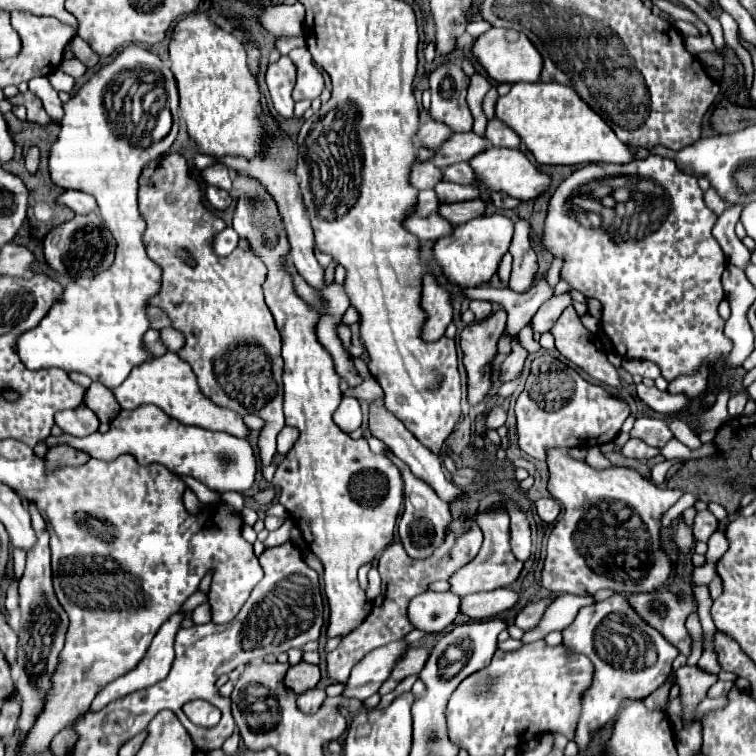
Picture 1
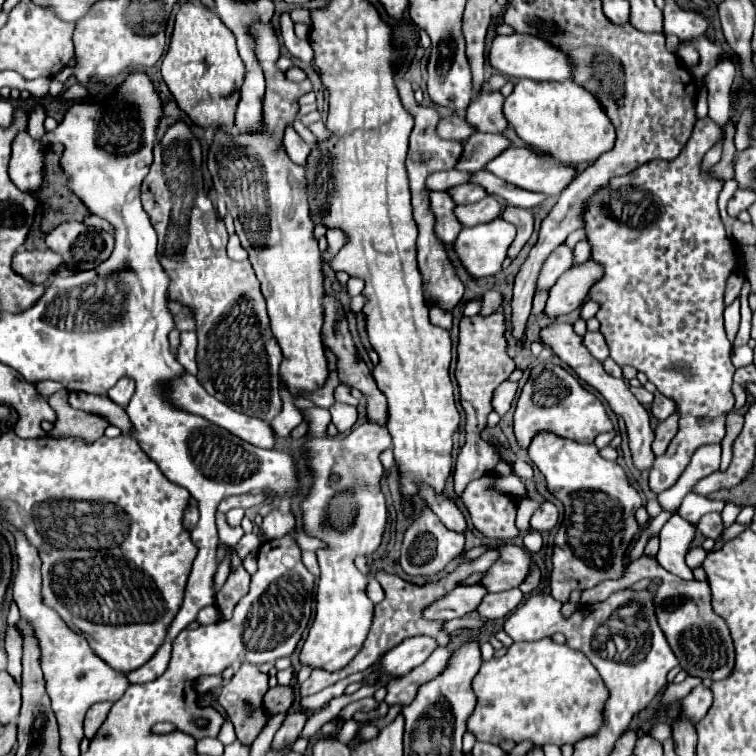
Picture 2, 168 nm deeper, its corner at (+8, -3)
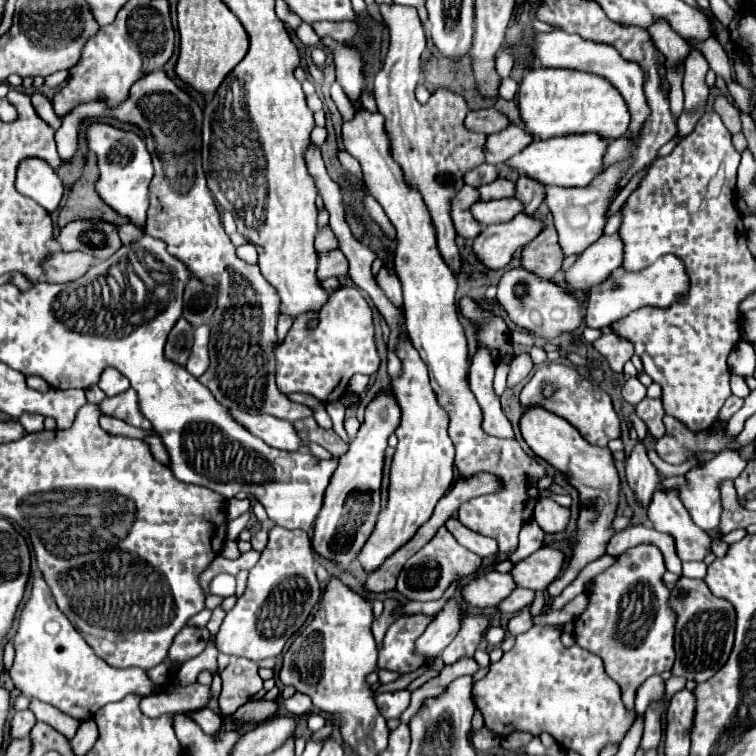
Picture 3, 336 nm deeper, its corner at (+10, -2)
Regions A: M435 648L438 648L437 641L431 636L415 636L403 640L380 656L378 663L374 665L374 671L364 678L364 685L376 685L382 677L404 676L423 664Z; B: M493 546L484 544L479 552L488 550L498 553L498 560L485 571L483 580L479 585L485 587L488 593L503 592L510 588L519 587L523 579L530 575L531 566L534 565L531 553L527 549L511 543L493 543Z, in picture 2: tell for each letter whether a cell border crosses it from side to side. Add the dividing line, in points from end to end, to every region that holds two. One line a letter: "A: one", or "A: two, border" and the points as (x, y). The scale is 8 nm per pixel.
A: one
B: one

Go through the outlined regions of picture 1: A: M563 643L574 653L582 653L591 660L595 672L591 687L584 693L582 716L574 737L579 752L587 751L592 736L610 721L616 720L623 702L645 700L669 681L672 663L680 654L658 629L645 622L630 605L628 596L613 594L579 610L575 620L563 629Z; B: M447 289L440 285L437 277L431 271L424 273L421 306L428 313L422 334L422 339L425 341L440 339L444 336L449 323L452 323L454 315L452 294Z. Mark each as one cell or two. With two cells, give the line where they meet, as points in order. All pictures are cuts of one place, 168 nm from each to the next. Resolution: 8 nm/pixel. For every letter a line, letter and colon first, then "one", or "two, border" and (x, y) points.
A: one
B: one

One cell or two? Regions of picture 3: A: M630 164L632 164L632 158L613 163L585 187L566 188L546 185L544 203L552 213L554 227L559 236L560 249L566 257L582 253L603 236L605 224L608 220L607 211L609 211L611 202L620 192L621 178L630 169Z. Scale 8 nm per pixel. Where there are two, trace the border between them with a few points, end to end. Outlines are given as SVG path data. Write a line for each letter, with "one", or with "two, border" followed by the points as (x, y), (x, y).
A: one

